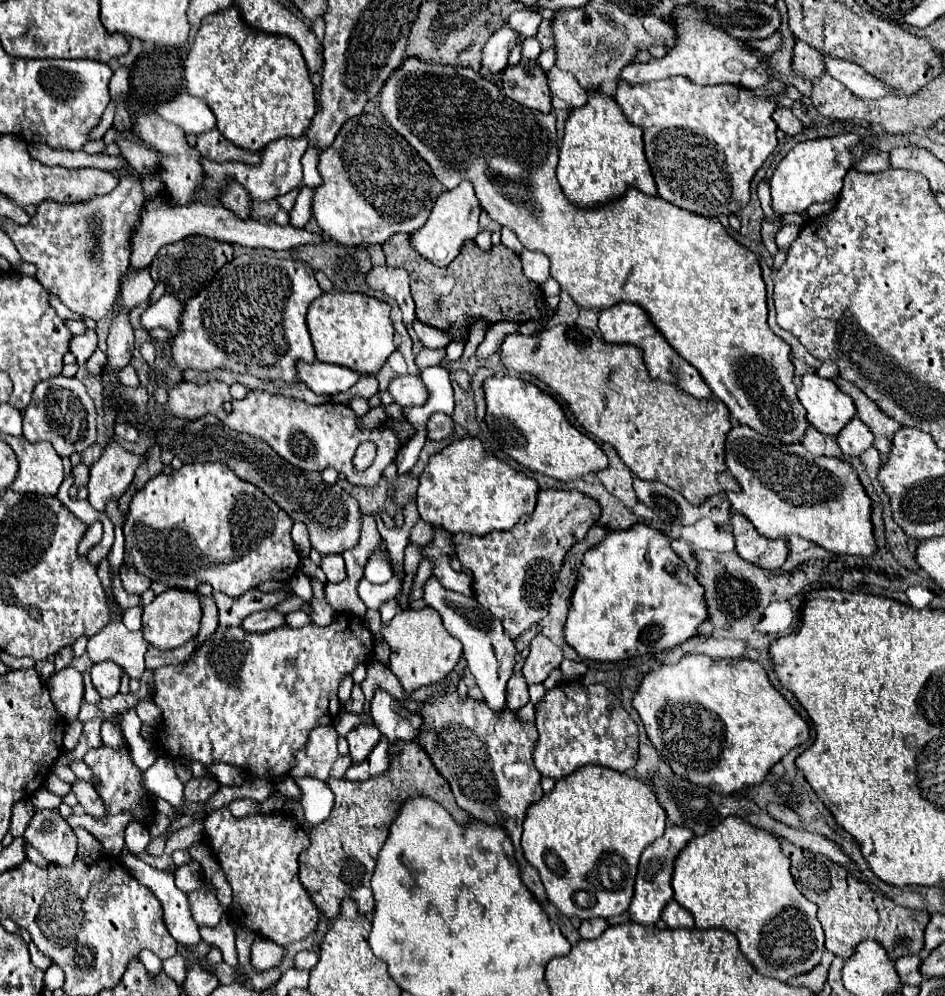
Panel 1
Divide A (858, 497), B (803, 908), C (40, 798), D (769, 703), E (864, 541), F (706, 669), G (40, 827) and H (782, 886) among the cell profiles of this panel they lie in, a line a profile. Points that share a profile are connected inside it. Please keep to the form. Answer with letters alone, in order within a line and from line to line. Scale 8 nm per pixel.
A E
B H
C
D F
G

